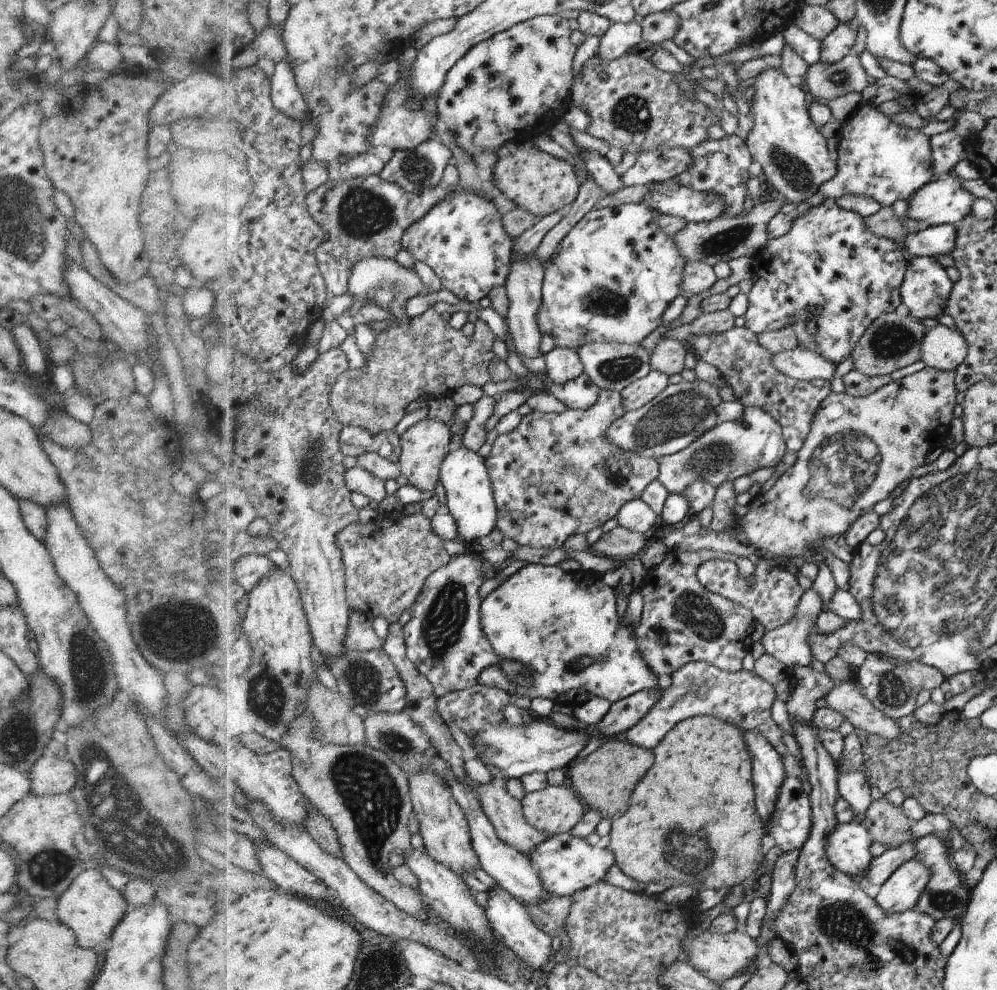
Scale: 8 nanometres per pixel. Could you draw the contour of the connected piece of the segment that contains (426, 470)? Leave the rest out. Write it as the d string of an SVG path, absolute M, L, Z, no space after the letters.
M424 419L412 425L400 437L400 466L403 474L408 478L409 484L417 486L422 492L435 493L438 482L442 479L441 468L445 464L450 452L453 432L444 422Z

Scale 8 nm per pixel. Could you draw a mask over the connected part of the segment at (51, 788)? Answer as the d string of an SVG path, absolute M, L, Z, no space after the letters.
M43 756L29 772L29 792L40 796L68 793L77 780L76 767L70 760Z

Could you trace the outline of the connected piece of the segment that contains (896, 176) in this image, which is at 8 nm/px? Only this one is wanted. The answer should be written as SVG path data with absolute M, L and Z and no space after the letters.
M862 103L860 107L856 110L856 112L848 119L844 124L841 125L840 133L839 133L839 146L838 146L838 159L837 159L837 174L833 176L832 179L822 183L819 190L824 198L829 199L839 199L844 195L858 195L858 196L869 196L876 200L877 203L880 203L881 206L894 206L894 202L896 200L906 200L909 201L920 188L924 187L926 183L929 183L933 178L933 158L931 155L931 146L929 144L929 138L919 132L918 129L911 129L908 127L899 126L893 122L891 122L885 113L881 113L877 109L878 104L865 104Z

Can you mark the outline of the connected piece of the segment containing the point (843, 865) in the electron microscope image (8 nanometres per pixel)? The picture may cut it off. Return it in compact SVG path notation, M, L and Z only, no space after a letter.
M854 820L849 823L838 823L829 834L826 856L834 868L850 876L861 875L872 863L870 847L874 840L867 826Z

